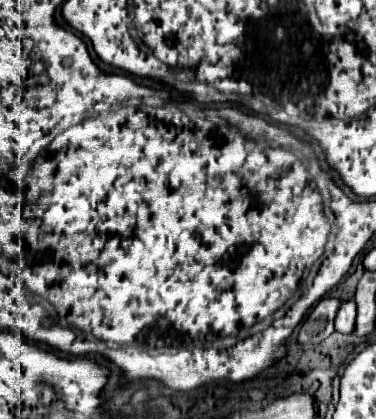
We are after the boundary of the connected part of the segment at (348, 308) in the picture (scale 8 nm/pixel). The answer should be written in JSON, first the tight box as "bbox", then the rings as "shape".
{"bbox":[336,301,356,335],"shape":[[[344,301],[336,315],[336,331],[350,335],[350,333],[354,333],[354,329],[356,329],[356,303]]]}

